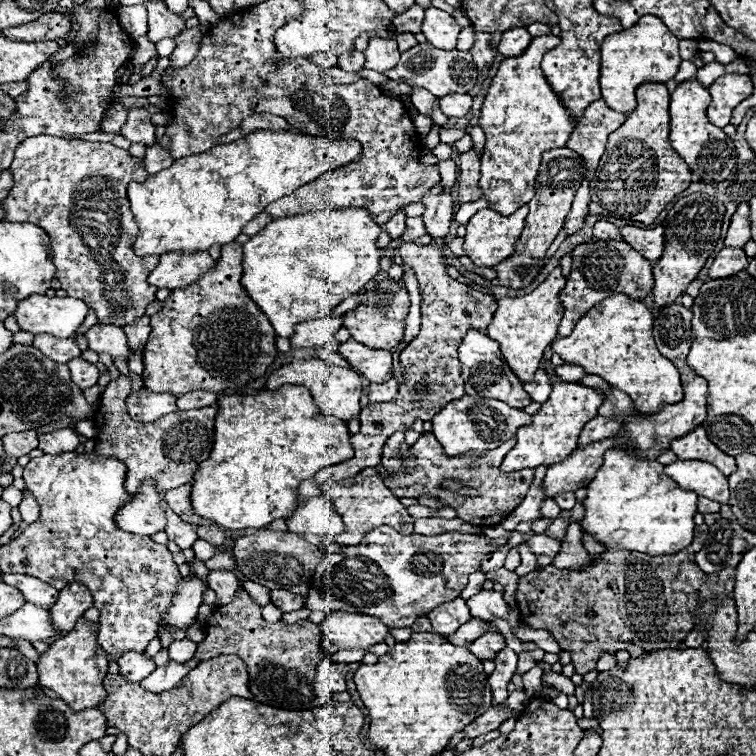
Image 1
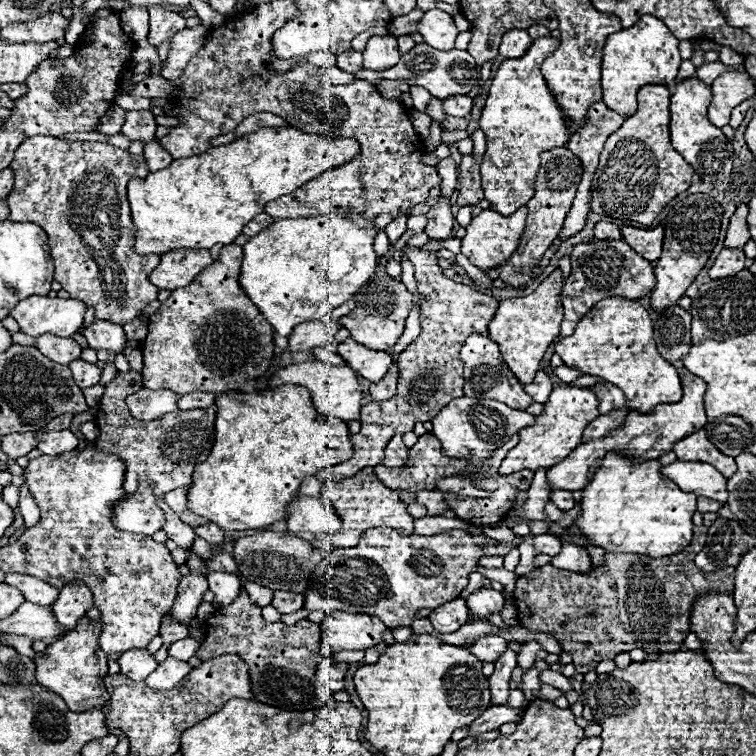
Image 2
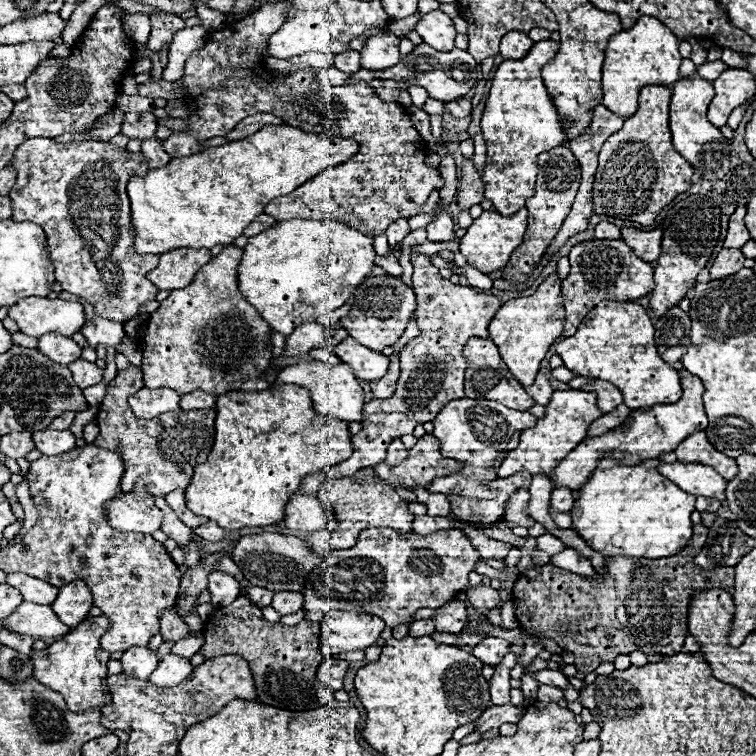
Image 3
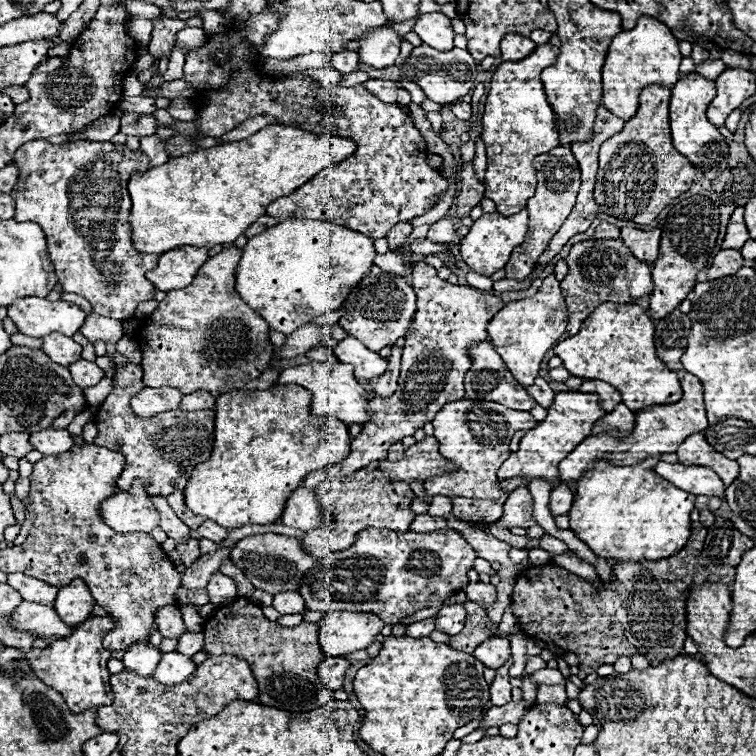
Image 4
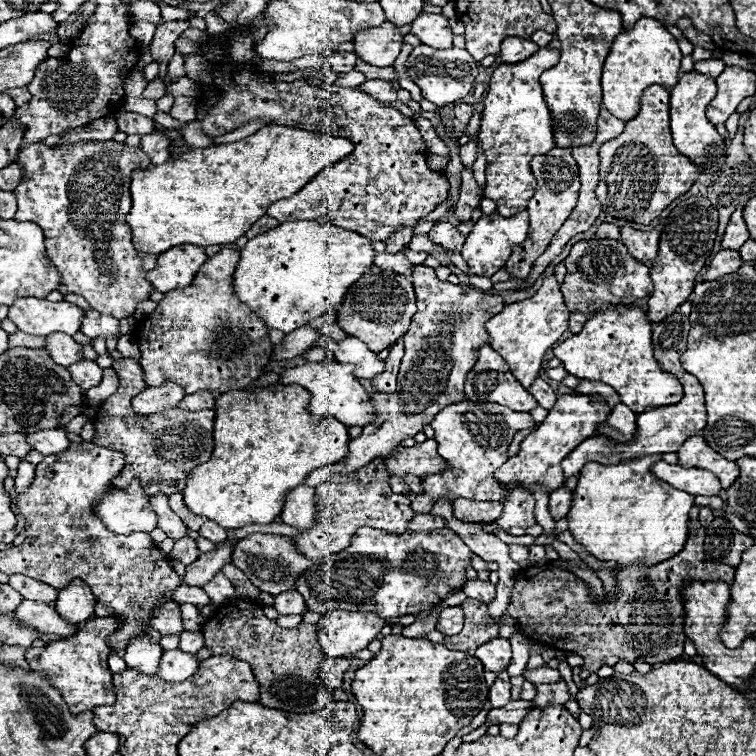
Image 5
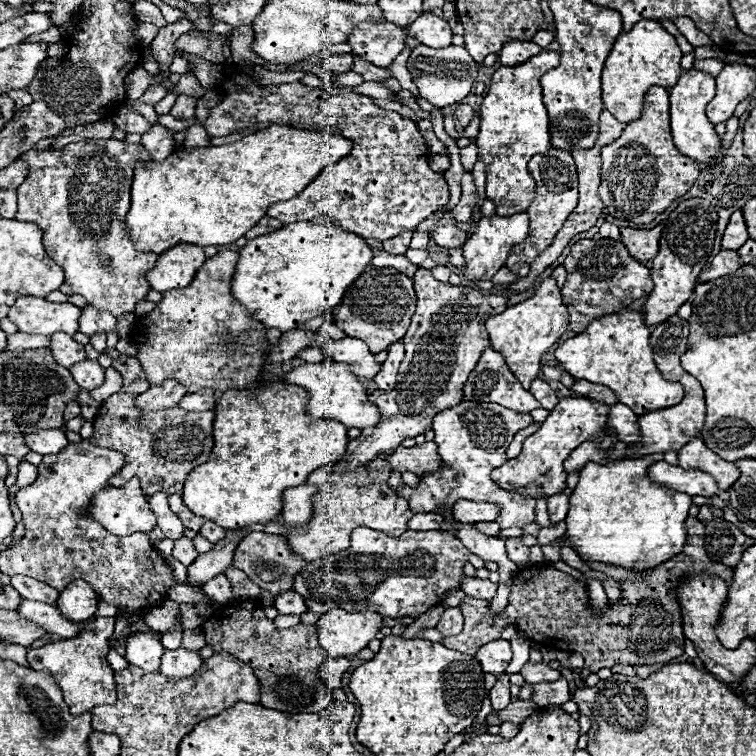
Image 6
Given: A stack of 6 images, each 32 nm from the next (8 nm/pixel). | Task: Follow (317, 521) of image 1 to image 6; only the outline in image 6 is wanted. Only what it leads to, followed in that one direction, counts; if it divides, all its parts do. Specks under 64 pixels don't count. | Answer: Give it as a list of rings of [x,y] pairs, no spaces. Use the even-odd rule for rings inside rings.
[[[300,484],[284,492],[282,518],[288,526],[306,526],[312,518],[312,496],[318,488],[310,484]]]

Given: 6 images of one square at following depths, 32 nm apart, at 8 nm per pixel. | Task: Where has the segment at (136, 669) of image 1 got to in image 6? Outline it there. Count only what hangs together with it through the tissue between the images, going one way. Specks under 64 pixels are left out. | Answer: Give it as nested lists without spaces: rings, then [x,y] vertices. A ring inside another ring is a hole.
[[[150,630],[148,632],[138,632],[128,638],[126,644],[126,660],[132,666],[138,666],[146,672],[158,672],[160,658],[164,654],[164,646],[160,644],[160,638],[156,638]]]

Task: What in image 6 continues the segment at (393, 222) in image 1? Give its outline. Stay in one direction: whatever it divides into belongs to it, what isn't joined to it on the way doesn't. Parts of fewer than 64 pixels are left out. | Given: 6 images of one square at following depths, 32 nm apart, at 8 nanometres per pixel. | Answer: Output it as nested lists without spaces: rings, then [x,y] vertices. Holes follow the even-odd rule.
[[[406,230],[406,232],[402,232],[402,234],[394,236],[394,238],[388,238],[386,242],[382,242],[384,244],[384,252],[388,252],[388,254],[404,254],[408,250],[412,234],[414,234],[412,230]]]

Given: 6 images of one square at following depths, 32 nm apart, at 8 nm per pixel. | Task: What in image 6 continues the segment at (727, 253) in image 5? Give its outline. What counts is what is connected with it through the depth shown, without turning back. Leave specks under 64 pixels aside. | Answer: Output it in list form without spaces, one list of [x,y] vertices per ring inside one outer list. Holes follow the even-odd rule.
[[[722,250],[714,256],[712,264],[700,274],[700,282],[710,282],[710,280],[716,280],[720,276],[726,276],[726,274],[734,274],[734,270],[738,270],[742,266],[740,258],[738,258],[738,252],[734,250]]]

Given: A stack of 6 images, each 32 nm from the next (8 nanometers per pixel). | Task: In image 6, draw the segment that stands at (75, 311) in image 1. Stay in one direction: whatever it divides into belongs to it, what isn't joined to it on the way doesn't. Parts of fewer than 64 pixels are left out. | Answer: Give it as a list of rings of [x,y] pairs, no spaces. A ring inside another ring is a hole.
[[[20,296],[8,312],[10,322],[14,322],[20,332],[42,336],[52,336],[54,332],[78,332],[80,316],[82,308],[70,302],[56,304],[36,296]]]

